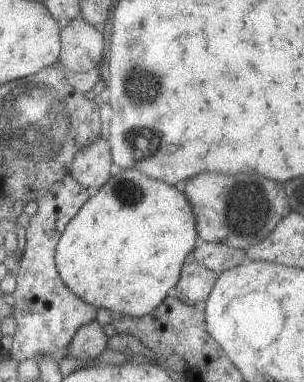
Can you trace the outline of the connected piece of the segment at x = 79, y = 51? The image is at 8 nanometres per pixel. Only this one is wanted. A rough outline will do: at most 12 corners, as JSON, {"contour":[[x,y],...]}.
{"contour":[[83,18],[60,29],[59,65],[77,74],[98,68],[100,28]]}

